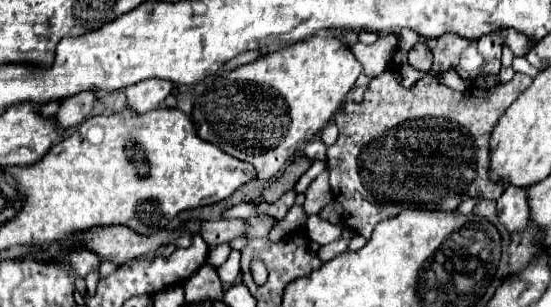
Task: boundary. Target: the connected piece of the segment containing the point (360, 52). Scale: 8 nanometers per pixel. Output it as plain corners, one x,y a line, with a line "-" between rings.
381,35
373,45
355,43
351,47
357,61
363,65
363,71
369,77
377,77
387,69
387,63
393,57
393,51
397,49
397,35

